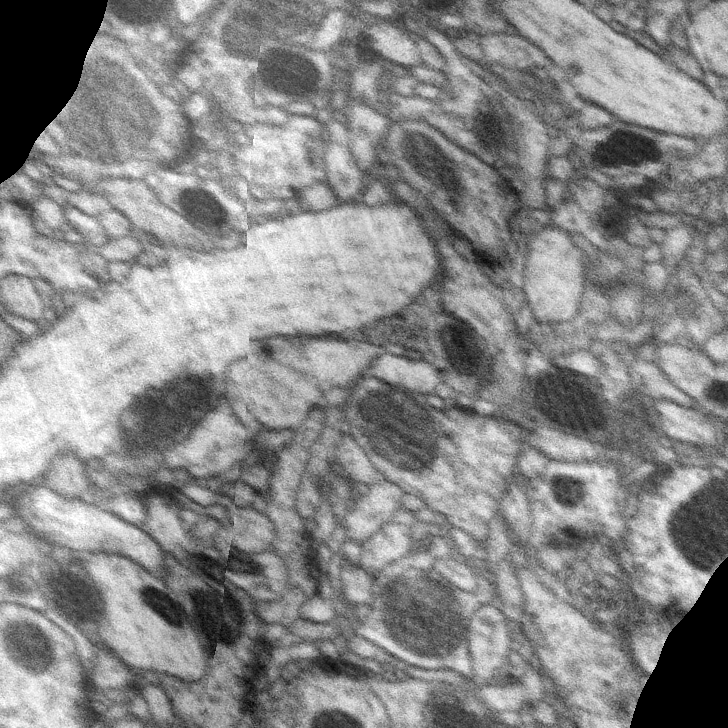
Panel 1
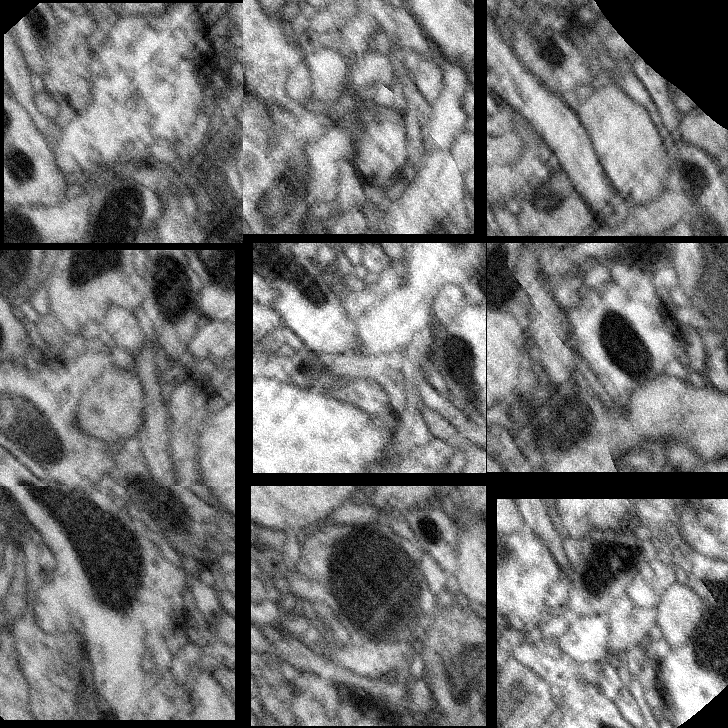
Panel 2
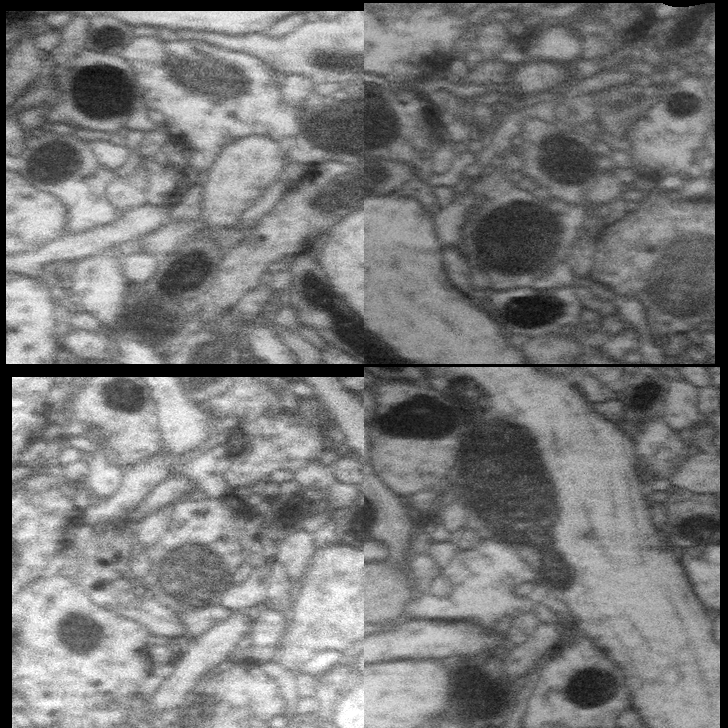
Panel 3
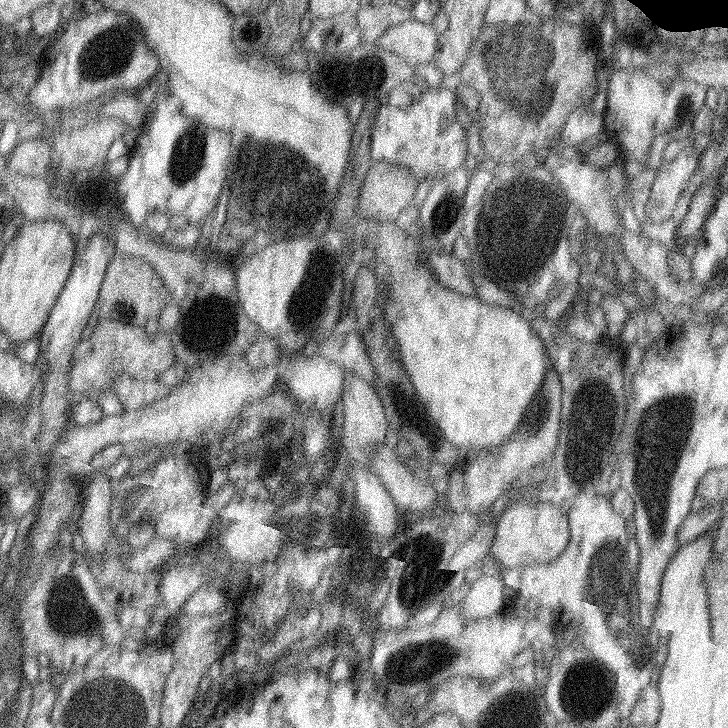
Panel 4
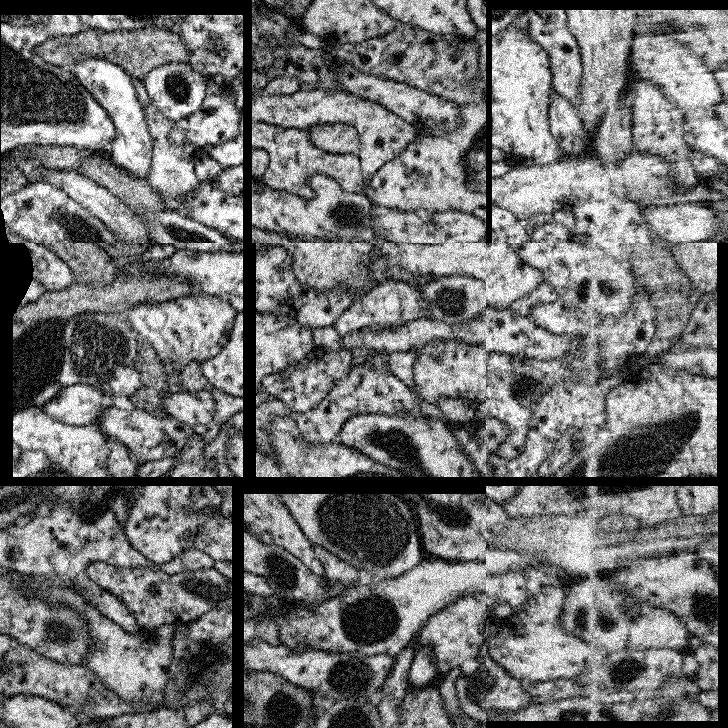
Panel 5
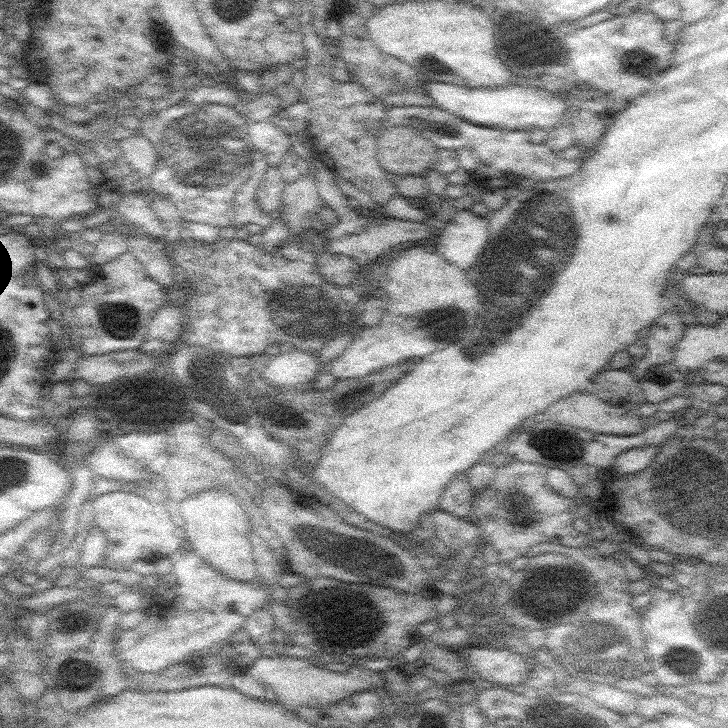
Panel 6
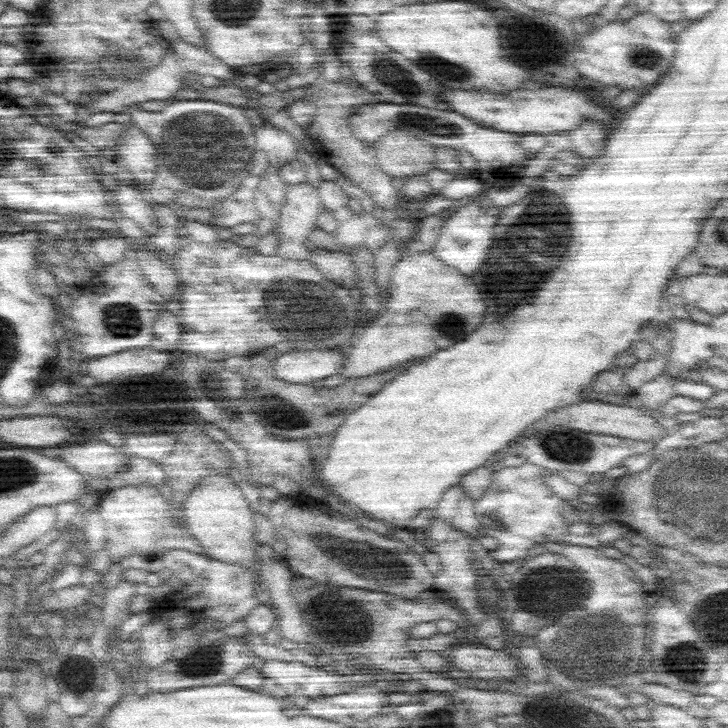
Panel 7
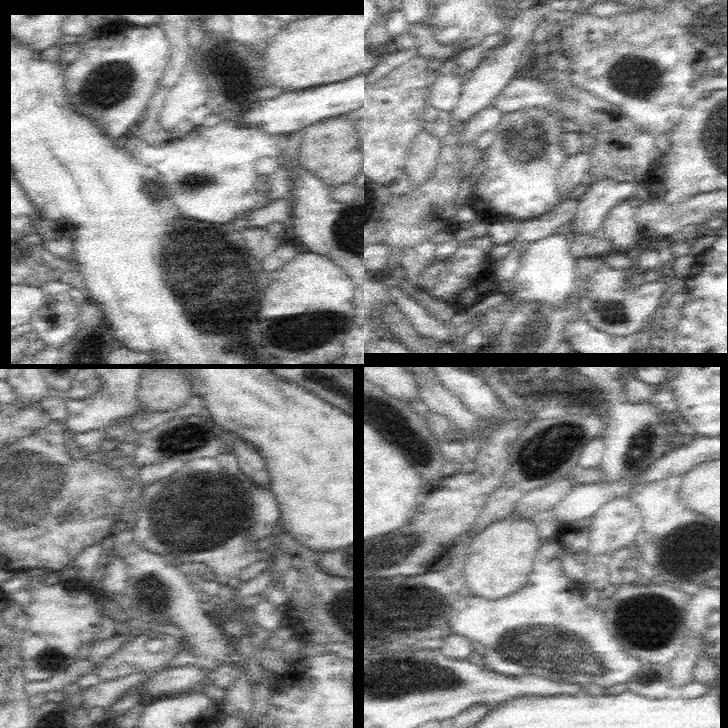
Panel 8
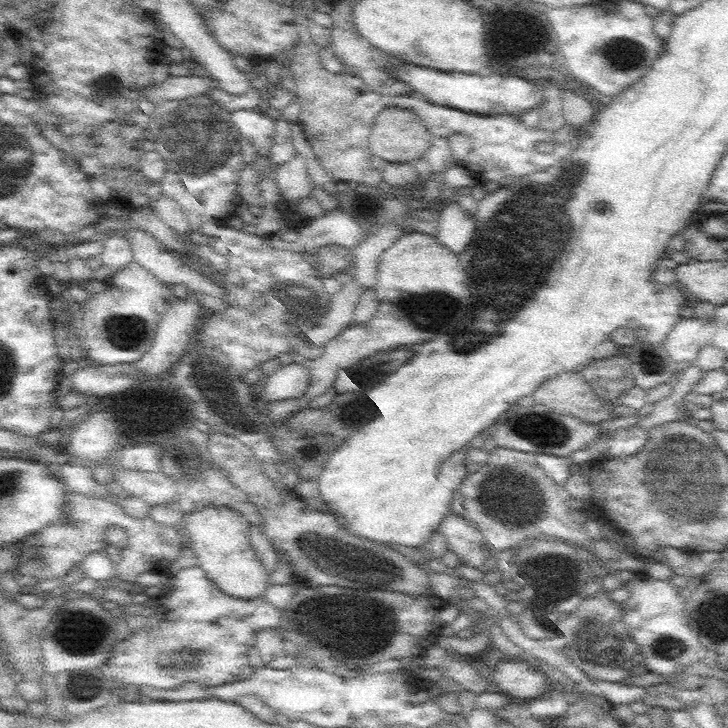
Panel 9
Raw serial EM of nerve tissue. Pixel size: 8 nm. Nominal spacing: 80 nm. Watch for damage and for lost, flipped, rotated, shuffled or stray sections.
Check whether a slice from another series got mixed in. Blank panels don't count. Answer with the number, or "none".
5

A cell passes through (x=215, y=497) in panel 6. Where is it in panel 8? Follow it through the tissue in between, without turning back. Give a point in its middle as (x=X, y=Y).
(x=499, y=558)

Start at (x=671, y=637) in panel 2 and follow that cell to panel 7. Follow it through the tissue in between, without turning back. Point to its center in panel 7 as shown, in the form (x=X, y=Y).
(x=719, y=295)

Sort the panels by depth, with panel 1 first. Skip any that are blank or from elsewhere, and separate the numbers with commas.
1, 7, 6, 9, 3, 8, 4, 2

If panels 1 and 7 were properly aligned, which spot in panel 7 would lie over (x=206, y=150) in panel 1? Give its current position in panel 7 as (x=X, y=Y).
(x=598, y=504)

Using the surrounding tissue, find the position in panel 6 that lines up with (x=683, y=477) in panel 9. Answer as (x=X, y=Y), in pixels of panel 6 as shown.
(x=691, y=488)

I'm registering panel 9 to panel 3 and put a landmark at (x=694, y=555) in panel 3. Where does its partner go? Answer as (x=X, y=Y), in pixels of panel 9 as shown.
(x=712, y=197)

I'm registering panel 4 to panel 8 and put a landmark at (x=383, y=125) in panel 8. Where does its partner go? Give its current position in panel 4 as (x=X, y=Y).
(x=127, y=352)

